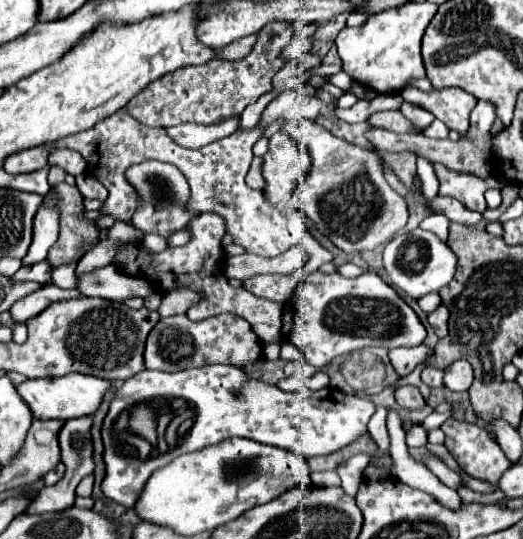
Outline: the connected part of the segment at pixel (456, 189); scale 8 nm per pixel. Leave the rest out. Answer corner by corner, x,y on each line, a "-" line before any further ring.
434,165
436,175
440,179
440,195
454,197
462,205
466,205
470,211
484,213
486,211
486,201
484,201
484,191
488,187
504,187
506,181
498,181
494,177
488,179
478,179
474,175
464,175
464,173
454,173
446,169
444,165

